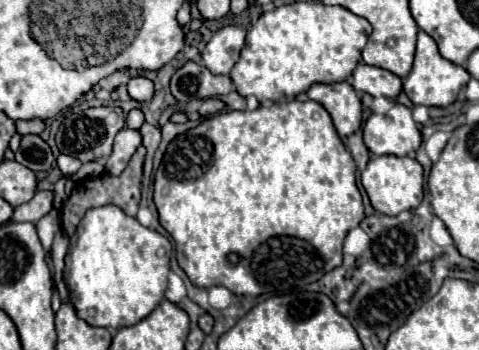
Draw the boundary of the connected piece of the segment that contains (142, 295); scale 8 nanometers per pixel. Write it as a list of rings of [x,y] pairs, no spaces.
[[[118,206],[90,208],[70,238],[66,252],[64,284],[76,316],[92,326],[112,330],[146,318],[164,300],[170,250],[172,244],[166,236],[142,226]]]

